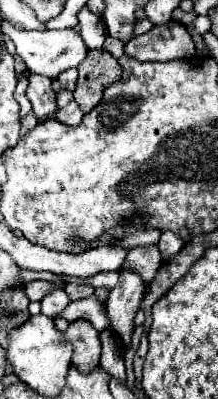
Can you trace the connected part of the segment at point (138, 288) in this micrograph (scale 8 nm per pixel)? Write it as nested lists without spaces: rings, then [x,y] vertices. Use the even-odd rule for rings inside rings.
[[[121,271],[119,283],[111,289],[111,299],[107,301],[109,329],[113,329],[125,347],[131,343],[135,329],[135,313],[141,299],[145,297],[145,283],[129,271]]]

